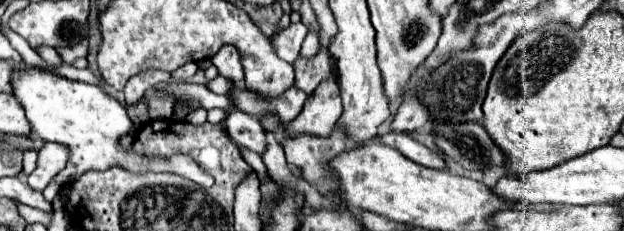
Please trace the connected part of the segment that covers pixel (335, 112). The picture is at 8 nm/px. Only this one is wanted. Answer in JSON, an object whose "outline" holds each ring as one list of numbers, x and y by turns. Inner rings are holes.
{"outline":[[332,76,328,82,322,82,314,94,308,96,302,112,288,124,290,134,314,134,328,136,342,116,343,105,340,100,340,88]]}

